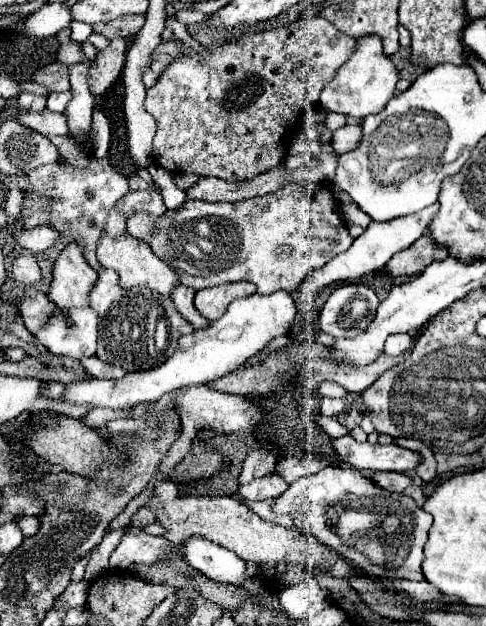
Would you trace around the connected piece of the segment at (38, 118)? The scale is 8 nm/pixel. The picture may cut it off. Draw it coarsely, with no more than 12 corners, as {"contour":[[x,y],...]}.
{"contour":[[20,112],[16,120],[44,136],[68,134],[64,114]]}

